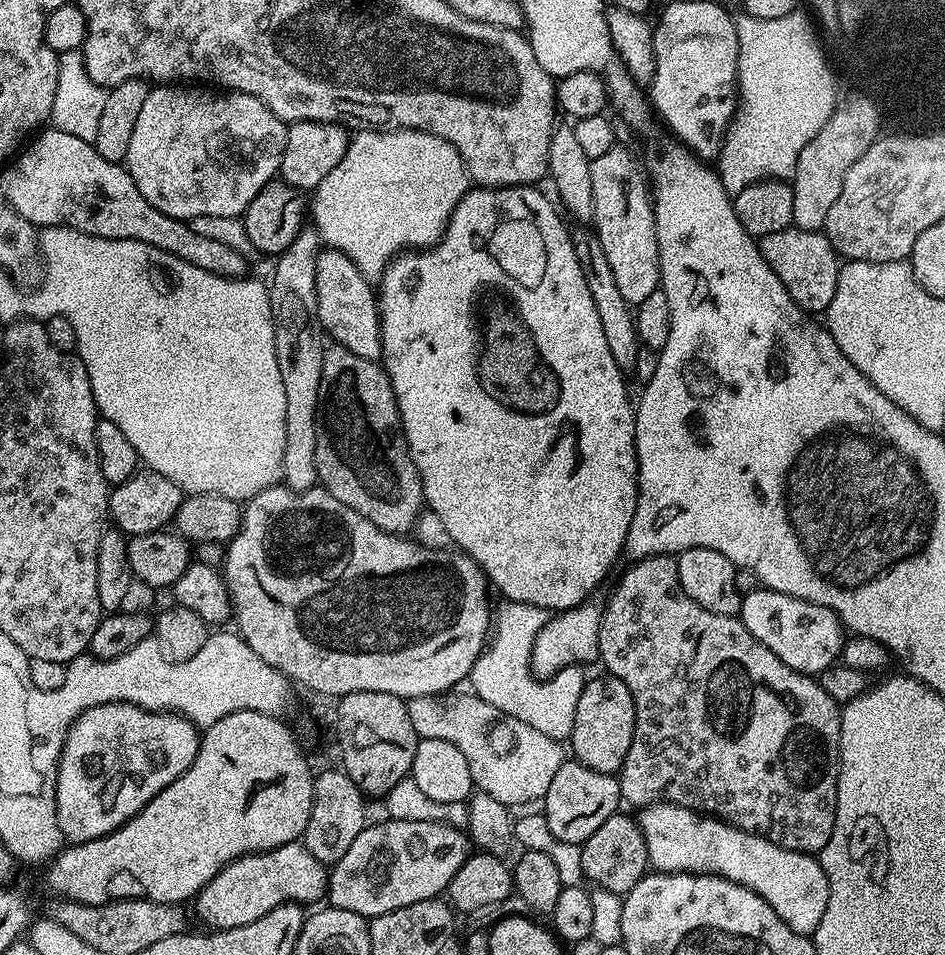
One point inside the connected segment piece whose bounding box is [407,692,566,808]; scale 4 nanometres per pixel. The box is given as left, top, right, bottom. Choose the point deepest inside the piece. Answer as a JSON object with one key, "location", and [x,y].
{"location":[509,760]}

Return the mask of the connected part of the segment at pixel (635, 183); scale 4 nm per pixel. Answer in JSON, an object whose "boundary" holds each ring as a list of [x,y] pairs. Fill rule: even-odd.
{"boundary":[[[617,146],[591,162],[590,182],[594,182],[591,223],[602,242],[602,250],[606,250],[606,259],[610,261],[610,270],[614,270],[622,298],[635,306],[660,288],[660,251],[652,209],[654,196],[641,161],[640,164],[636,161],[630,149]]]}

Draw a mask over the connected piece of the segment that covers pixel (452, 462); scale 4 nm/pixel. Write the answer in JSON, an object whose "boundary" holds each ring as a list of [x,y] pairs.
{"boundary":[[[476,186],[460,199],[458,206],[444,227],[444,235],[427,250],[408,250],[393,258],[385,268],[383,276],[378,280],[378,303],[380,306],[380,337],[382,338],[382,367],[387,372],[396,405],[400,411],[400,427],[404,429],[404,437],[412,455],[414,466],[420,475],[424,487],[424,502],[427,511],[438,514],[446,525],[453,545],[459,551],[466,552],[488,577],[491,587],[501,592],[504,600],[526,602],[539,608],[547,608],[553,613],[565,612],[585,603],[588,596],[608,576],[612,563],[624,552],[626,534],[630,530],[630,522],[636,509],[636,414],[633,401],[628,401],[628,388],[624,385],[625,373],[614,362],[614,354],[610,354],[610,346],[606,346],[606,334],[602,334],[602,318],[598,318],[598,309],[594,306],[594,298],[590,298],[590,290],[586,286],[586,278],[582,274],[582,266],[578,262],[578,254],[574,254],[572,234],[569,225],[564,225],[562,217],[556,213],[557,205],[547,200],[536,186],[513,186],[510,188],[486,188]]]}

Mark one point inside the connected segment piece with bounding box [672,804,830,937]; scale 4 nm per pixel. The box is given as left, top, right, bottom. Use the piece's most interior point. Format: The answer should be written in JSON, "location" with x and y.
{"location":[793,883]}

